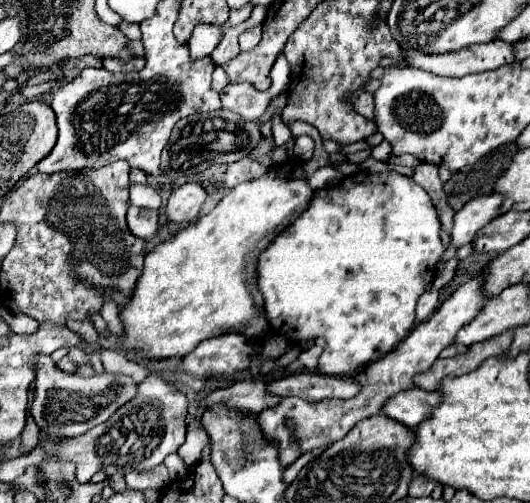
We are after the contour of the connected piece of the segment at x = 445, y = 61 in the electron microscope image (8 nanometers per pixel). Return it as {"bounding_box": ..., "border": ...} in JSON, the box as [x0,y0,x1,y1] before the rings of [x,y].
{"bounding_box":[402,40,514,76],"border":[[[492,40],[488,44],[474,44],[460,52],[446,52],[440,56],[428,56],[422,52],[402,50],[402,58],[408,66],[428,70],[438,76],[466,76],[474,72],[486,72],[510,64],[514,60],[512,44]]]}

